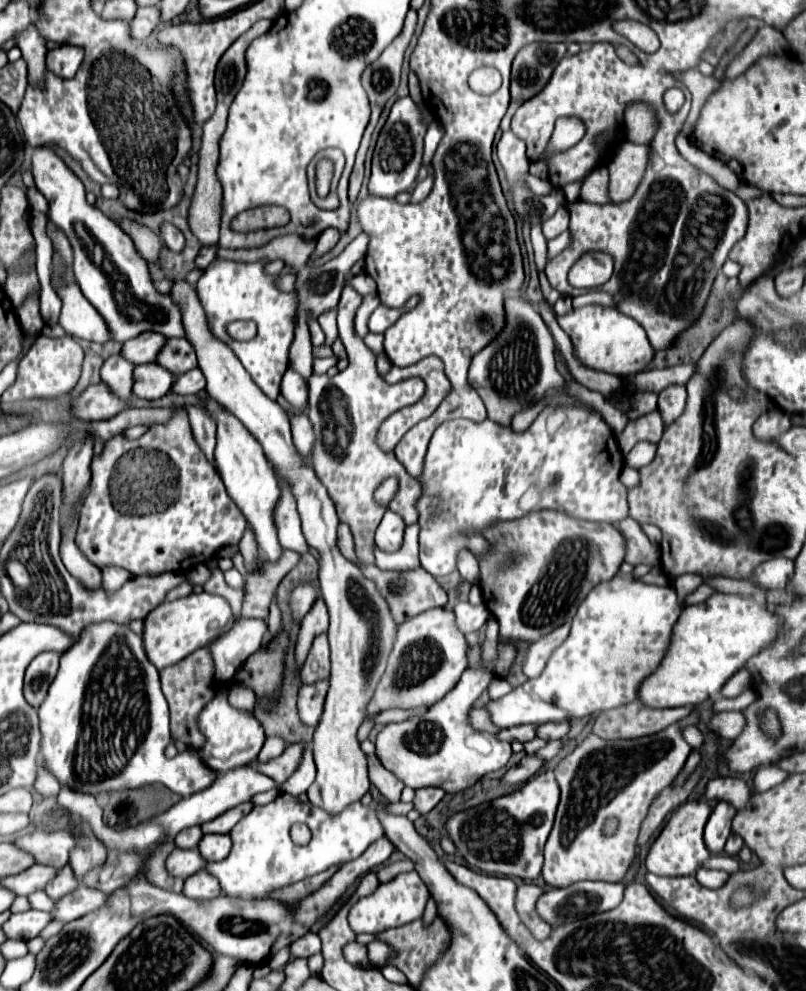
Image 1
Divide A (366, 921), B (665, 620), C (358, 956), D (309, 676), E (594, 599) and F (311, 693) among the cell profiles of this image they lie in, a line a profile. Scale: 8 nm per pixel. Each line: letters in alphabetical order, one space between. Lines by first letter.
A
B E
C
D
F

